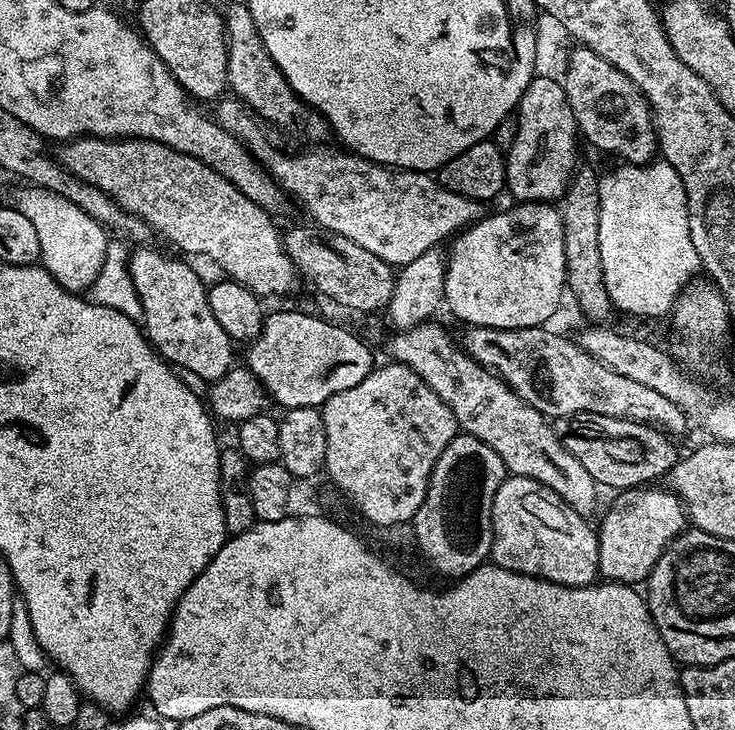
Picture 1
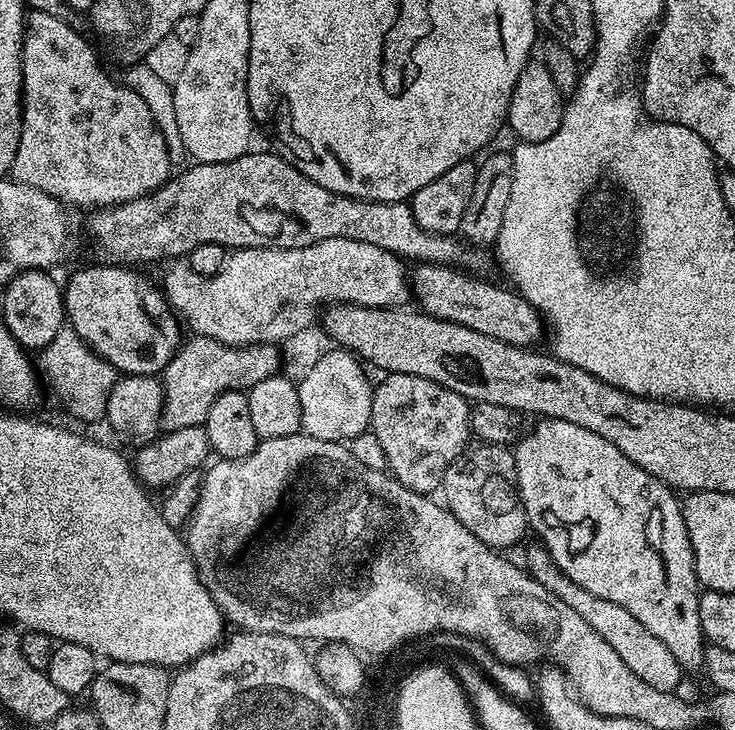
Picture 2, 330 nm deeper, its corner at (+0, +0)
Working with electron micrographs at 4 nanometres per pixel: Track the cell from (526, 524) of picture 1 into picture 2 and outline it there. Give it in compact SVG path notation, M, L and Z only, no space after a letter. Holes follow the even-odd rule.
M535 547L528 552L528 575L537 580L547 592L566 602L566 606L576 611L585 622L590 622L590 626L594 626L594 630L598 630L598 634L602 634L602 638L614 646L618 658L622 658L622 662L626 662L626 666L630 666L630 670L634 670L642 682L650 682L650 686L658 686L658 690L675 692L682 679L682 669L674 654L670 654L670 650L666 650L666 646L662 646L662 642L658 642L658 638L654 638L654 634L650 634L650 630L646 630L646 626L642 626L642 622L638 622L630 610L622 610L622 606L614 606L614 602L606 602L606 598L594 598L590 590L582 590L582 586L570 582L570 578L562 574L544 547Z

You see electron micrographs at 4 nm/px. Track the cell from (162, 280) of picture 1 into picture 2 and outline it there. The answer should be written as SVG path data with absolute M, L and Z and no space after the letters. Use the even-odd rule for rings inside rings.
M99 262L93 268L80 268L68 284L63 285L64 315L67 323L106 362L116 367L117 373L129 376L156 376L180 349L182 321L159 287L156 288L143 276L143 271L132 266L117 266L112 262Z

